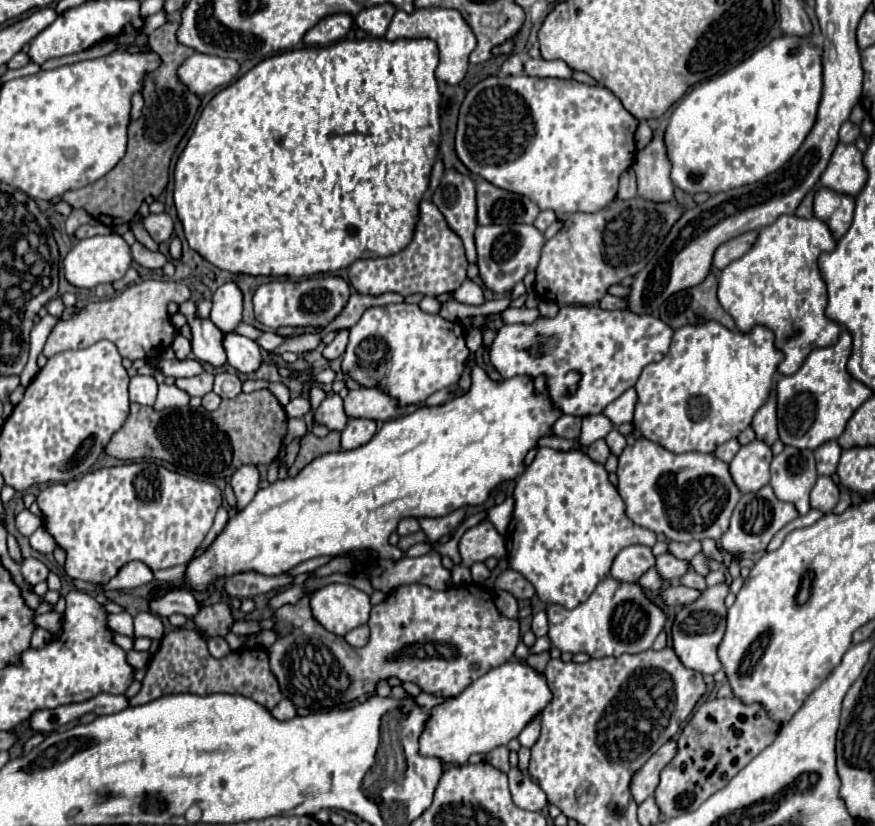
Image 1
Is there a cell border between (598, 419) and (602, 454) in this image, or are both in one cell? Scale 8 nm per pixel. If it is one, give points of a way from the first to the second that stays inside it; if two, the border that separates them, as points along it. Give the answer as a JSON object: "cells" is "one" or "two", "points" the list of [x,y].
{"cells":"two","points":[[585,450],[591,444],[593,444],[593,442],[596,442],[600,439],[605,439]]}

